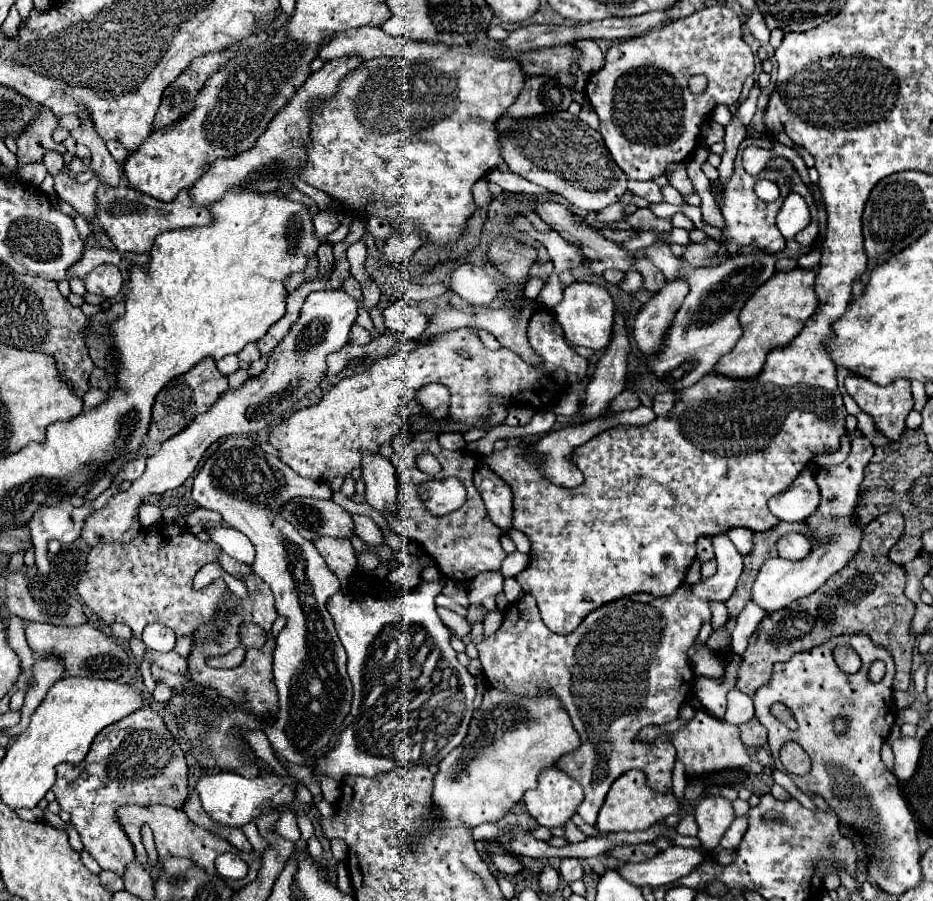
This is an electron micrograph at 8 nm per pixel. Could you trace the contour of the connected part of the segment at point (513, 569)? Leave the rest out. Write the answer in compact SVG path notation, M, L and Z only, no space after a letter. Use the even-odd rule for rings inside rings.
M516 551L516 553L511 553L504 559L500 572L505 578L515 577L526 569L526 565L528 565L528 555Z

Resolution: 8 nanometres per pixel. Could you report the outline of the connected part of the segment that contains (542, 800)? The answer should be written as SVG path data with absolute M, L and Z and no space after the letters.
M556 767L546 769L538 779L538 787L524 793L528 813L544 827L564 825L582 799L580 783Z

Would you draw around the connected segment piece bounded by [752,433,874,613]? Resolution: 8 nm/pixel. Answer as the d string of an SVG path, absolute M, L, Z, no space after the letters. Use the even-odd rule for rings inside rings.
M862 435L852 437L852 451L844 463L822 467L814 473L814 481L820 489L820 505L816 511L806 519L806 525L812 527L812 537L818 545L812 547L810 555L800 561L788 561L788 559L766 559L760 567L760 573L752 587L752 599L766 611L776 611L780 607L788 607L792 601L810 595L816 591L828 577L832 577L836 571L844 569L844 565L860 551L862 541L862 525L856 519L856 505L860 497L860 485L864 481L864 467L874 455L872 443Z

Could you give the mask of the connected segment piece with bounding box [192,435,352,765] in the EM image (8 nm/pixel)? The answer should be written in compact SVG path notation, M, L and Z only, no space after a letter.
M232 435L206 459L204 467L198 471L192 485L192 497L200 507L218 511L230 527L242 531L256 547L256 561L252 563L252 569L272 589L276 611L286 619L284 629L276 637L274 649L274 685L278 689L278 713L276 719L264 729L264 733L278 757L290 765L306 765L328 749L334 733L342 727L344 717L350 713L352 683L346 671L346 651L334 631L332 617L326 611L326 601L340 589L340 581L326 567L314 543L308 543L304 537L300 537L298 531L284 519L282 511L284 505L296 497L330 499L332 491L326 483L316 483L312 479L300 477L280 459L264 453L252 439Z

